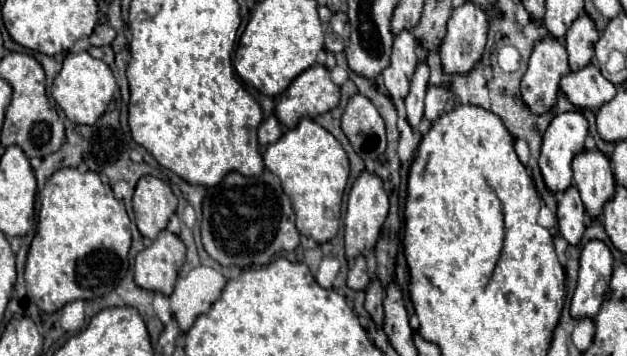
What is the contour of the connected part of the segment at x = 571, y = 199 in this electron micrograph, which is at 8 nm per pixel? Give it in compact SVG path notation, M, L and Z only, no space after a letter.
M569 187L561 199L559 199L559 209L557 209L557 219L559 219L559 233L569 245L577 245L585 233L587 227L587 215L585 207L581 203L579 191L575 187Z

